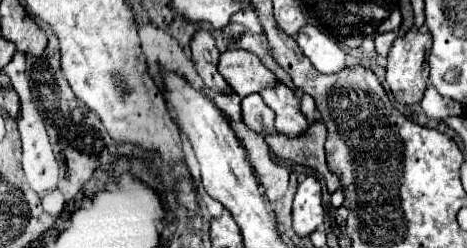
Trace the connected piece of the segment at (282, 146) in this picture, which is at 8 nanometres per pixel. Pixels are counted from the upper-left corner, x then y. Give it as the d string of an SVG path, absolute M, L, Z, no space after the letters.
M311 123L309 131L297 139L285 135L267 135L265 137L269 149L283 159L291 159L299 165L315 169L327 183L329 193L335 193L339 187L339 177L329 171L325 161L325 141L327 129L323 123Z

